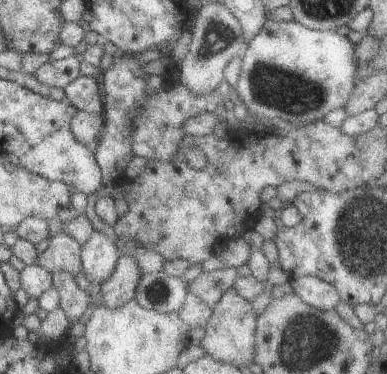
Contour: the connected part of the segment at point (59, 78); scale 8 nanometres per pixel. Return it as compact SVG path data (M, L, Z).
M69 55L63 59L49 59L36 68L32 76L41 84L62 89L80 75L79 67L80 62L73 58L73 55Z

